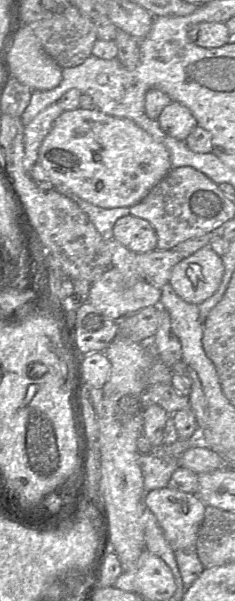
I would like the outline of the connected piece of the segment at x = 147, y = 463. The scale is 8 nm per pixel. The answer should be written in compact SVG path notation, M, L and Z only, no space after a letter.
M177 439L173 444L153 446L151 454L139 456L145 493L151 490L167 487L172 474L179 468L181 455L194 446L194 440Z

